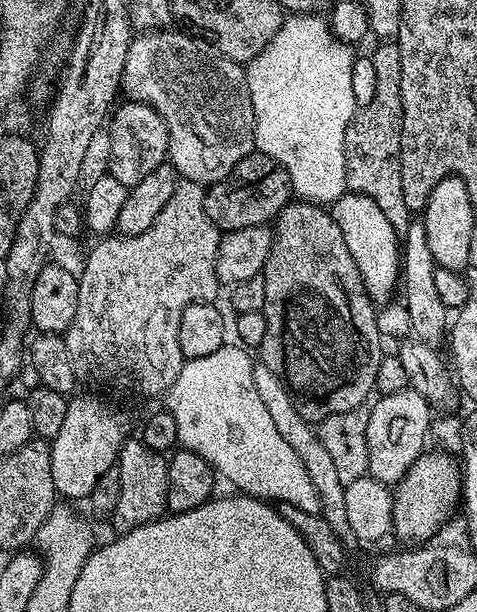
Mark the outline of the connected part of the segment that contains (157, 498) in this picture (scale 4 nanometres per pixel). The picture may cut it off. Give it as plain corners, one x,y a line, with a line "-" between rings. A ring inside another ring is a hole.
129,439
121,447
118,466
121,471
121,491
117,509
110,518
115,532
129,533
132,529
165,516
168,513
168,457
146,447
144,441

